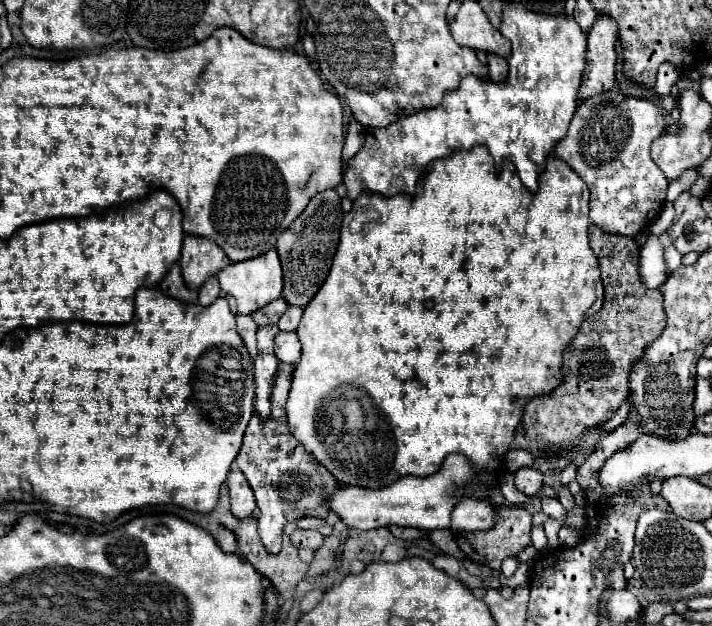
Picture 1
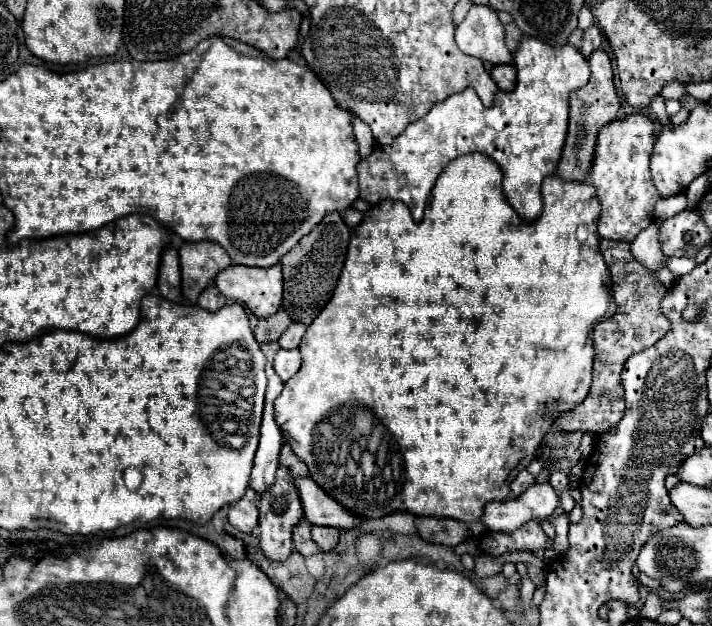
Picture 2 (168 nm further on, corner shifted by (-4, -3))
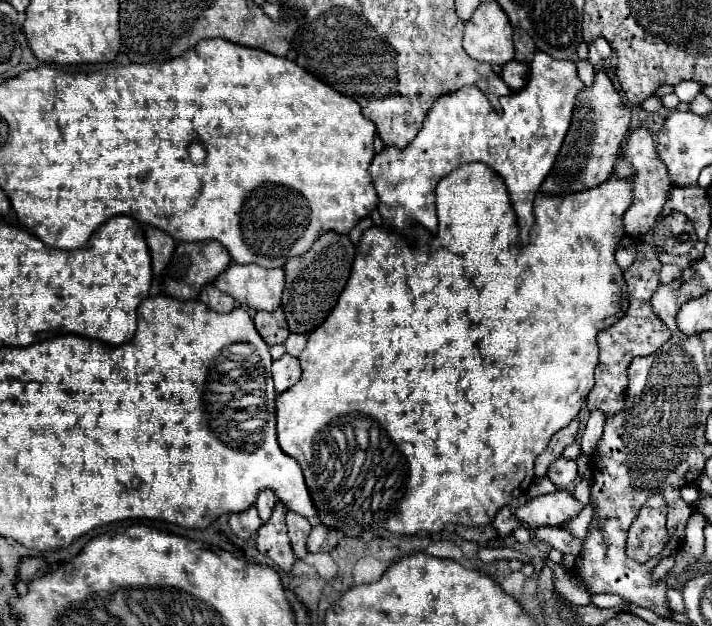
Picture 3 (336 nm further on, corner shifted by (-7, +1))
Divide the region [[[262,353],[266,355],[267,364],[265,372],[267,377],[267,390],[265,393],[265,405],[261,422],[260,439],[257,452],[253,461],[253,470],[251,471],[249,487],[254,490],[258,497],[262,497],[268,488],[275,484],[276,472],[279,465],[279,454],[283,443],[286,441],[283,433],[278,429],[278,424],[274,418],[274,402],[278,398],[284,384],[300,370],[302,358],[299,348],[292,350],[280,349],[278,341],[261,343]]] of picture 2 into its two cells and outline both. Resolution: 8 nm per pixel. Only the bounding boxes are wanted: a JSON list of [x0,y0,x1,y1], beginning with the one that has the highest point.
[[249,341,286,497],[273,348,302,383]]

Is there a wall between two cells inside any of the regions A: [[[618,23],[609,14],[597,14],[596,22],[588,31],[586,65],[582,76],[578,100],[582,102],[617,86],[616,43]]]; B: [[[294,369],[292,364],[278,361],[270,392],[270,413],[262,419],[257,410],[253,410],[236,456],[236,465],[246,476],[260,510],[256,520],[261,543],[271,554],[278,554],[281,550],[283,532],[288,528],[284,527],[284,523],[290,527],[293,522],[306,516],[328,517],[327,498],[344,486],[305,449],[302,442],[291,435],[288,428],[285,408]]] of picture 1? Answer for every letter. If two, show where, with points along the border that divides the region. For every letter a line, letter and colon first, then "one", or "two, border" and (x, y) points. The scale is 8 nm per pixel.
A: one
B: one

